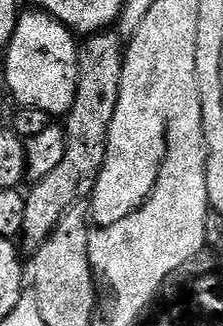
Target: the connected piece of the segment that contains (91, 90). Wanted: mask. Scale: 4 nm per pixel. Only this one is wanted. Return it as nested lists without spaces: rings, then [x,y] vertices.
[[[113,30],[96,33],[80,45],[75,102],[63,120],[67,134],[67,154],[63,154],[63,162],[59,162],[59,166],[55,166],[47,178],[36,181],[32,185],[33,189],[28,189],[25,198],[27,210],[21,236],[30,246],[43,243],[55,230],[55,226],[59,226],[71,206],[88,201],[93,195],[93,187],[99,178],[99,170],[103,170],[103,158],[107,154],[109,127],[119,102],[126,47],[126,41]]]

